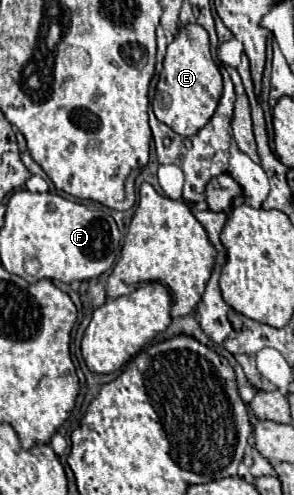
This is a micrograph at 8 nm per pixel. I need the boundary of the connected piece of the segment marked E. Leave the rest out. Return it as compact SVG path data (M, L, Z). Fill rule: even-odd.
M195 23L185 25L175 35L175 41L167 45L163 71L159 73L155 97L151 103L155 117L183 137L195 135L213 117L221 91L223 91L223 79L209 51L207 31Z

